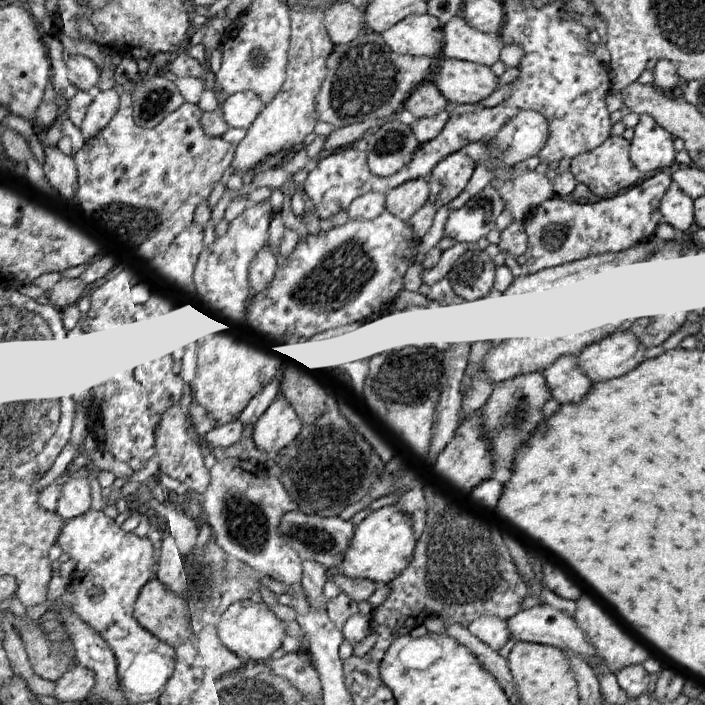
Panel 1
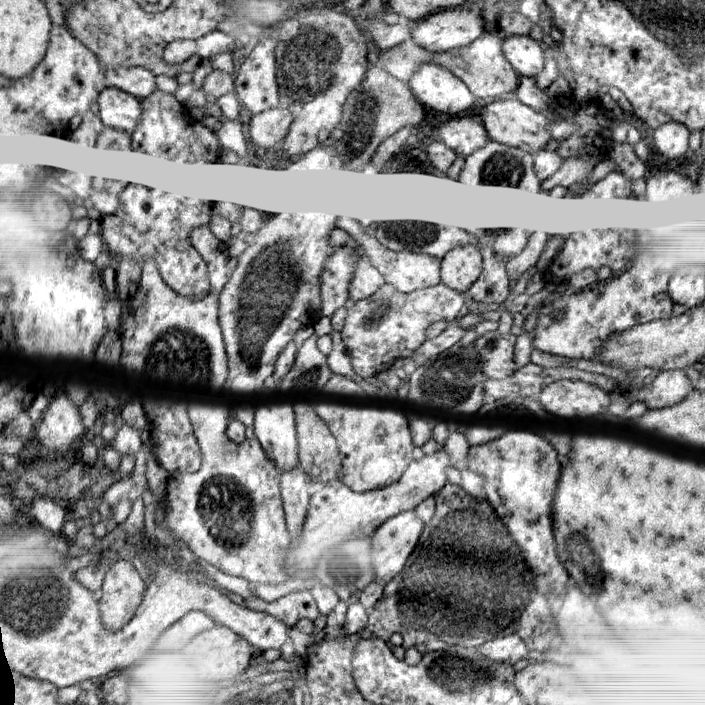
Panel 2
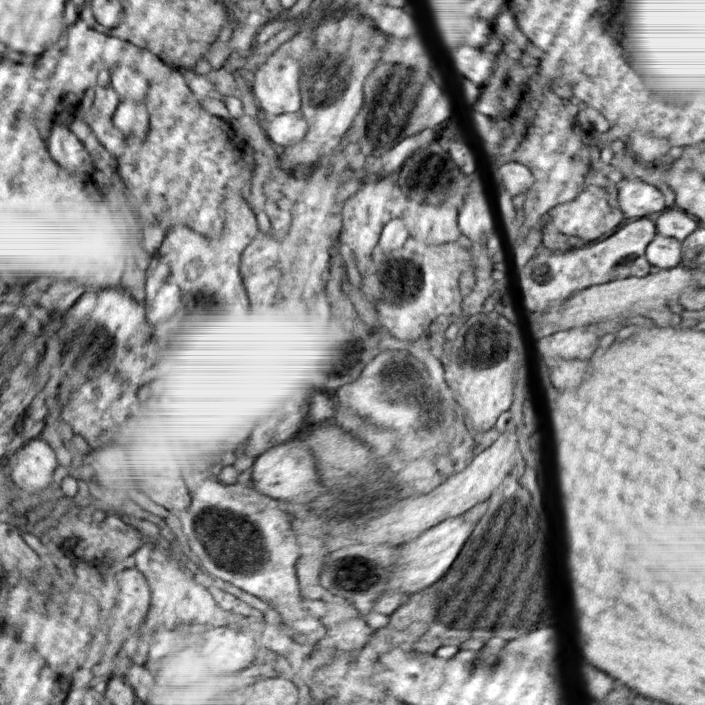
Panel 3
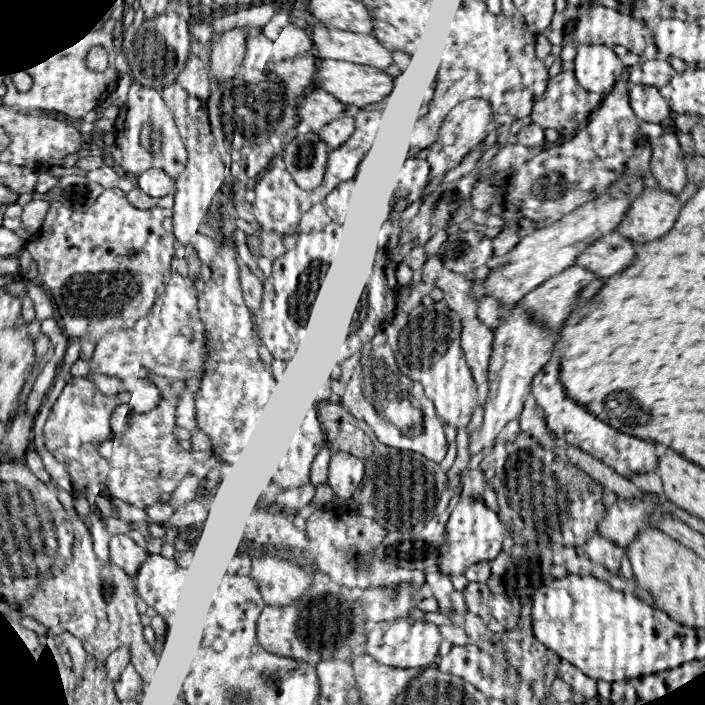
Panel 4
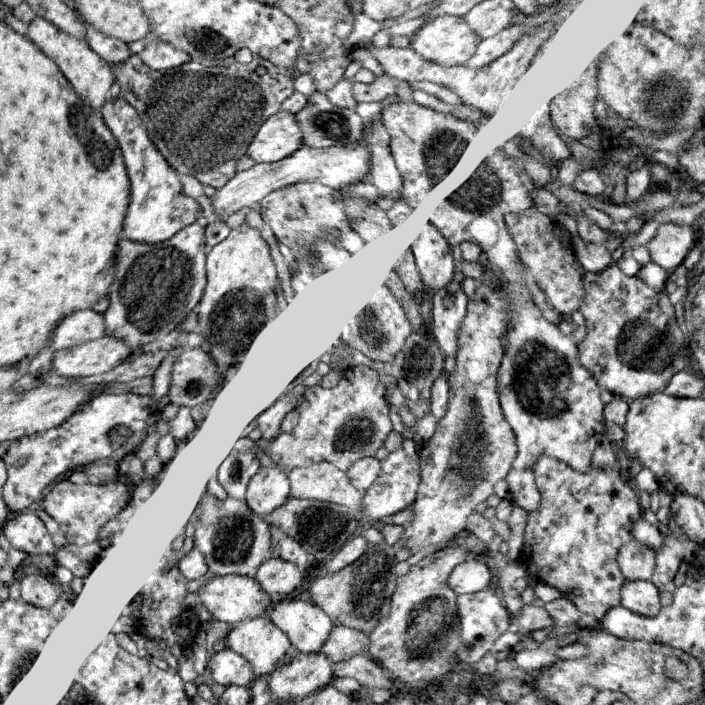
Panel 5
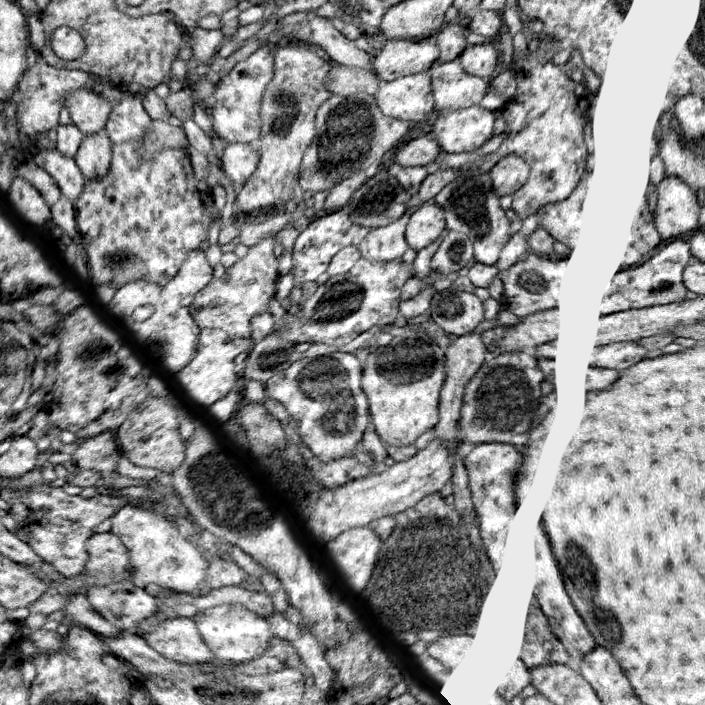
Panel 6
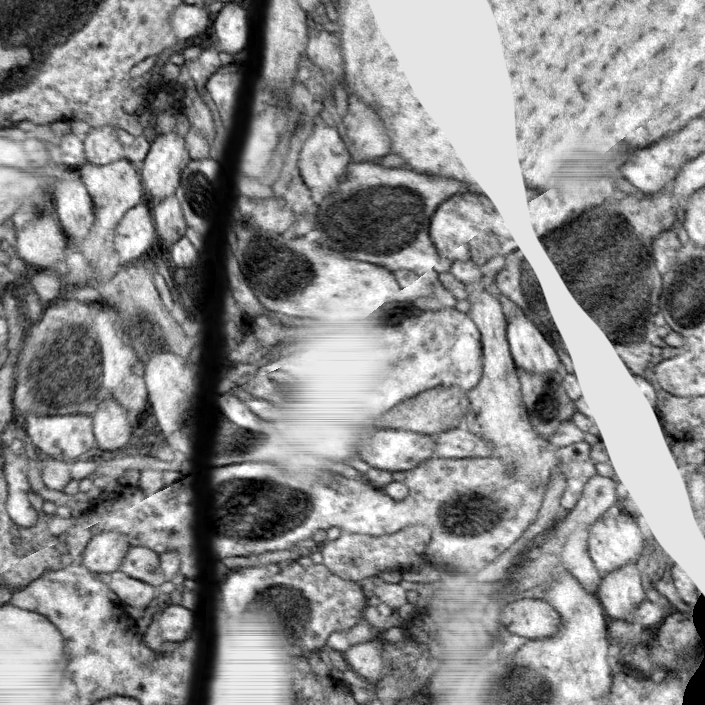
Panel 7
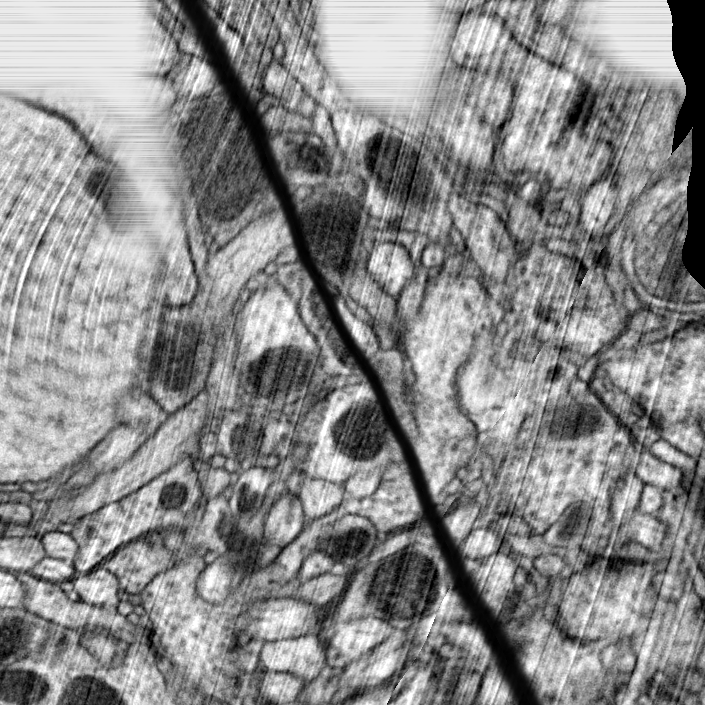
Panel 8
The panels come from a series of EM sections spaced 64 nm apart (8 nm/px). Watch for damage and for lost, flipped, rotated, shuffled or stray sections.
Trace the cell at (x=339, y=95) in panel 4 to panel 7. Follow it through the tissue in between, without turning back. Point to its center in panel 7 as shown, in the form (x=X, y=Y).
(x=161, y=173)

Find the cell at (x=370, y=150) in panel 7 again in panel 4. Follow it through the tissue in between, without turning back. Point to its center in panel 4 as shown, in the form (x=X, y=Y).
(x=611, y=253)

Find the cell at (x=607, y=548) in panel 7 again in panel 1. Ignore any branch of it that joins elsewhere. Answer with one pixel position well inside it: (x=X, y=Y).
(x=250, y=629)

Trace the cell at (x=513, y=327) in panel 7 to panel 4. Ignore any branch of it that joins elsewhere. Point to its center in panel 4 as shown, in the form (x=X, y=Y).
(x=474, y=531)

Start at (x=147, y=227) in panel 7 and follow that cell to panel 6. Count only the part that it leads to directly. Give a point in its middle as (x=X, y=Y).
(x=411, y=96)

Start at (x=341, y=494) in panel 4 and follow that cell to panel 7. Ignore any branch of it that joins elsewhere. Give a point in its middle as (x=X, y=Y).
(x=387, y=448)

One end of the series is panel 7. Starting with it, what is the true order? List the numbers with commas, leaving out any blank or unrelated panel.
7, 2, 5, 3, 6, 8, 1, 4

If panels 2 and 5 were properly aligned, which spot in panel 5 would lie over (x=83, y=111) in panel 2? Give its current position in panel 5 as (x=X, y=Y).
(x=673, y=587)

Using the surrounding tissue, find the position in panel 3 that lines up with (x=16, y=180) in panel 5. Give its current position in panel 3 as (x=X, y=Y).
(x=631, y=529)

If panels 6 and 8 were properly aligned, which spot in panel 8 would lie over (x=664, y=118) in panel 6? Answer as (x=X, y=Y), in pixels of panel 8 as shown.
(x=128, y=638)

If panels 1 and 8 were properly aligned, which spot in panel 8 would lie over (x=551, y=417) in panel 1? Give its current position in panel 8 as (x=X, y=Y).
(x=148, y=379)

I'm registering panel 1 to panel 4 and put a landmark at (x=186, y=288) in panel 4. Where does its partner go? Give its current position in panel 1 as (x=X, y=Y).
(x=194, y=248)

